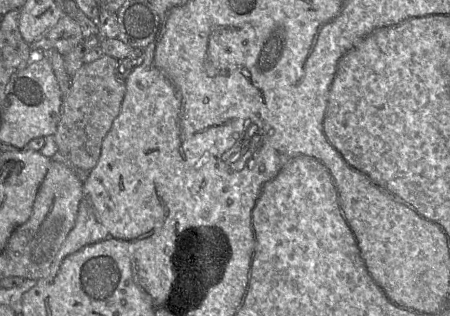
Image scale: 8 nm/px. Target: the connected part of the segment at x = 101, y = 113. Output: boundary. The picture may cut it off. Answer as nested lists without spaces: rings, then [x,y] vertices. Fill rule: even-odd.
[[[104,54],[93,62],[84,63],[70,79],[70,88],[63,96],[62,113],[54,136],[58,151],[68,159],[71,167],[90,172],[99,160],[103,140],[120,112],[126,91],[125,81],[116,75],[117,63],[118,60]]]

